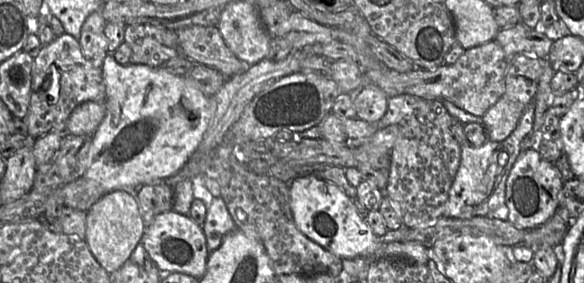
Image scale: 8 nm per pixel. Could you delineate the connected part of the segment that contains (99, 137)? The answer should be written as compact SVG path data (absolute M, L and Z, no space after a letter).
M108 53L101 66L102 76L105 85L105 99L106 114L103 121L100 123L91 139L90 149L90 164L85 171L83 177L99 183L106 192L114 190L124 190L135 196L136 189L142 185L154 184L157 182L164 182L165 179L172 177L179 171L191 155L197 150L200 145L205 132L208 129L211 119L210 97L204 95L194 83L185 75L171 73L160 67L150 67L142 64L126 64L121 65L116 62L113 54Z

